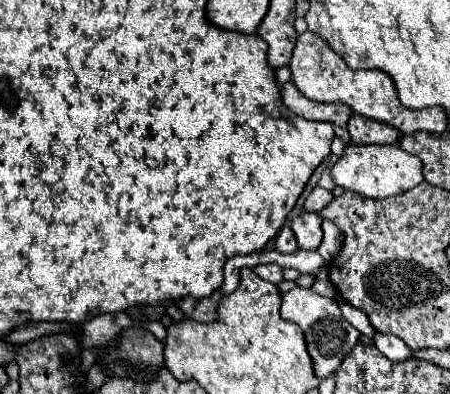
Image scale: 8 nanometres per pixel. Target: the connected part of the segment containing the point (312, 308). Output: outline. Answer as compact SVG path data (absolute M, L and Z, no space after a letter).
M293 288L289 292L283 294L283 302L281 302L281 318L283 320L291 320L295 324L299 324L305 332L307 338L307 350L313 358L315 364L315 374L319 378L327 378L329 374L333 374L345 354L349 354L351 346L355 346L359 342L359 330L355 330L341 314L339 306L335 304L335 300L329 300L325 296L319 296L315 290L311 288Z

